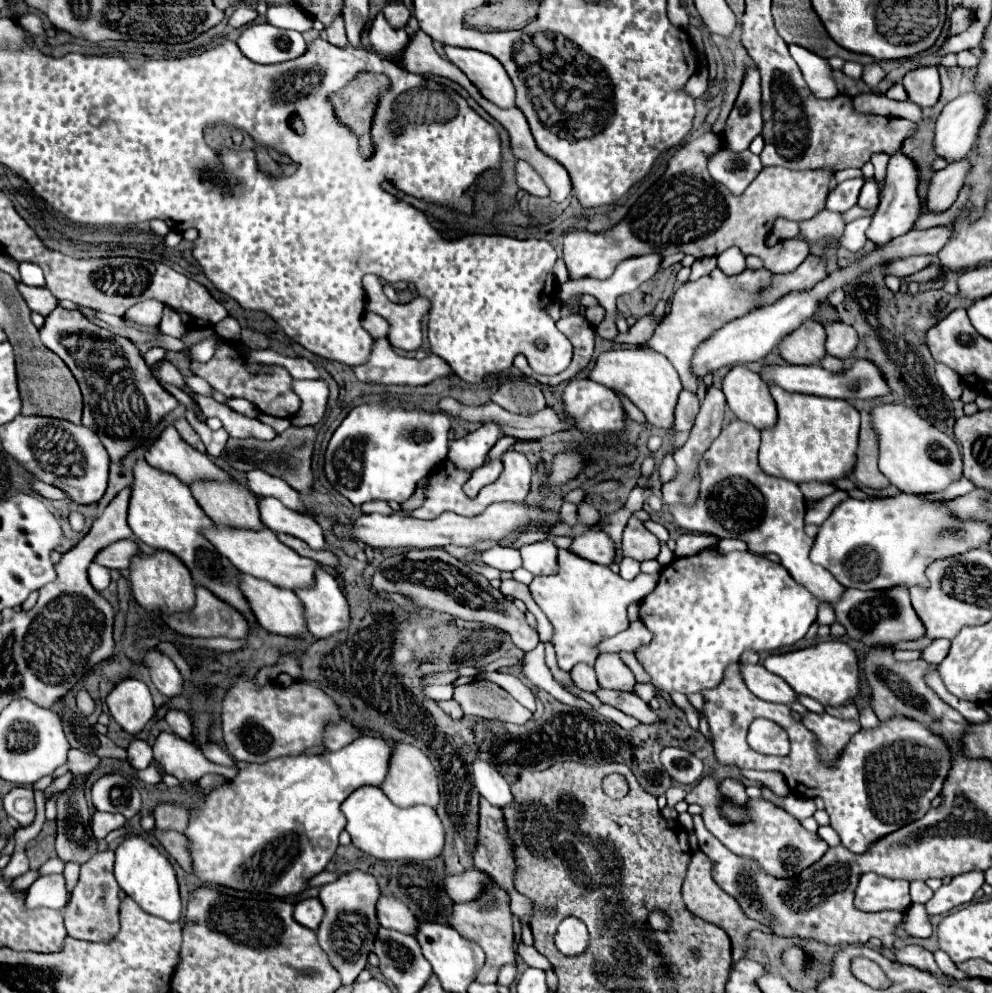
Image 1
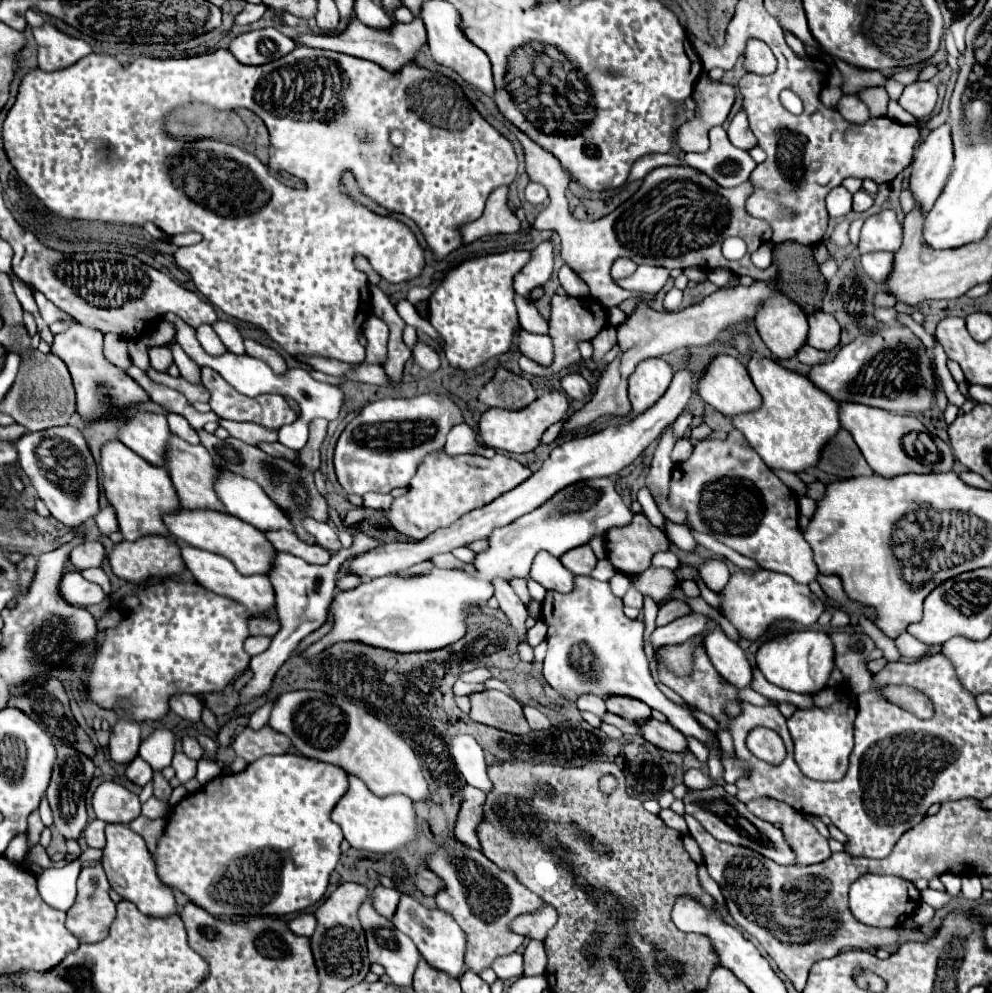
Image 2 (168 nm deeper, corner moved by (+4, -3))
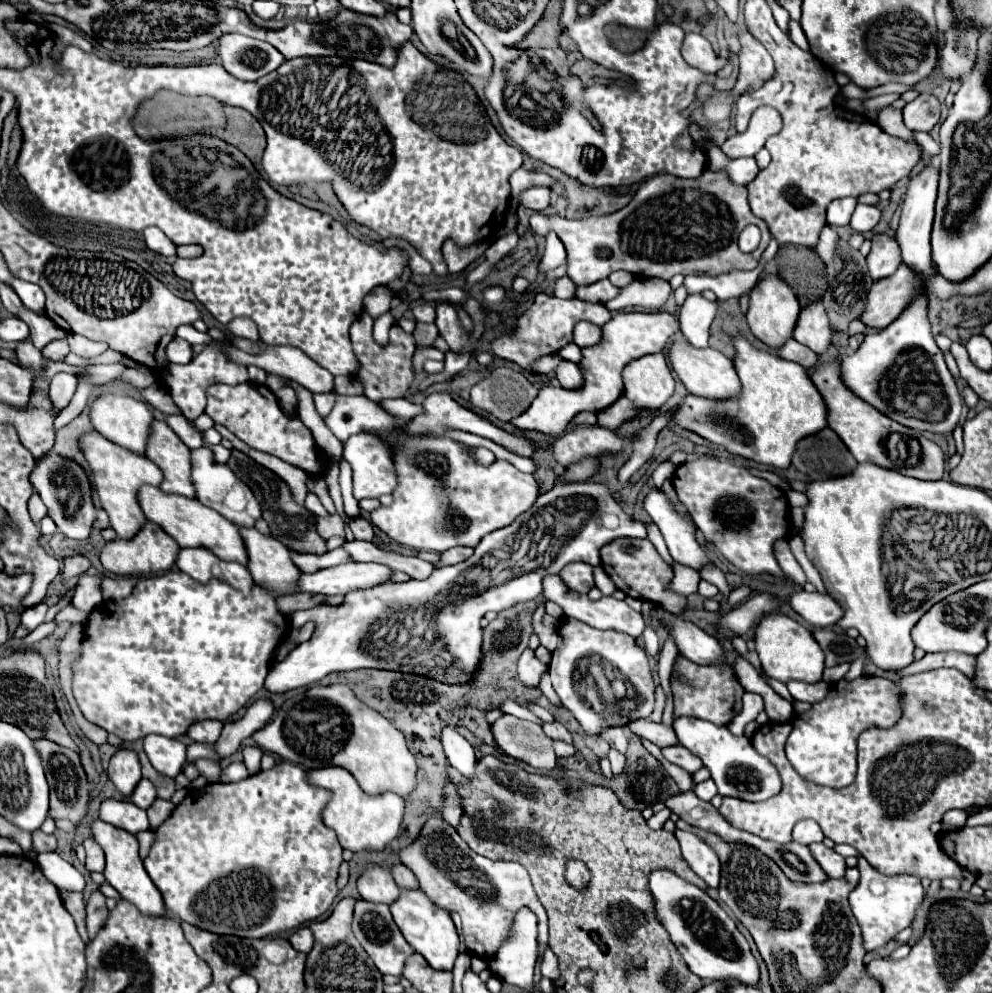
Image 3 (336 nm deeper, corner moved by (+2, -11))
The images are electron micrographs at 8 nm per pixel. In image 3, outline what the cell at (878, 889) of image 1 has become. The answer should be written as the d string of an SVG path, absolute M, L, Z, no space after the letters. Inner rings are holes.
M862 855L858 857L858 871L860 883L850 893L850 907L862 929L866 951L874 951L878 947L884 947L890 939L894 939L902 929L906 929L914 921L916 911L924 901L924 889L920 885L920 879L914 875L904 873L888 877L878 873Z

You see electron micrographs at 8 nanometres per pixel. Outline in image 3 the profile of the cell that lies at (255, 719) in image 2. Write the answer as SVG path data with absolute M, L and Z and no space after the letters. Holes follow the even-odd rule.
M244 747L242 749L244 753L244 763L248 767L248 771L254 775L260 771L260 757L262 757L262 747Z

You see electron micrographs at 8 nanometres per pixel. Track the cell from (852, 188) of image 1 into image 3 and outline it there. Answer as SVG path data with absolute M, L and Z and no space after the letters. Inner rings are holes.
M842 197L842 199L834 199L828 205L828 225L848 225L850 217L854 213L856 207L856 197Z

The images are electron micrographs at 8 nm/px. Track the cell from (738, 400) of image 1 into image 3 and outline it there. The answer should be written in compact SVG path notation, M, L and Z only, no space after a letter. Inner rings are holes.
M674 341L670 347L670 361L672 369L678 373L692 395L702 395L704 399L732 399L734 395L738 395L738 391L742 391L734 363L712 347L694 349L688 341Z

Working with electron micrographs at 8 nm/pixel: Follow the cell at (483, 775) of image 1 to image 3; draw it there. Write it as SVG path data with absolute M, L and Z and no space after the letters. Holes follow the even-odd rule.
M444 729L442 731L442 745L444 753L454 769L458 769L464 777L474 777L476 775L476 765L478 757L474 753L474 747L454 729Z

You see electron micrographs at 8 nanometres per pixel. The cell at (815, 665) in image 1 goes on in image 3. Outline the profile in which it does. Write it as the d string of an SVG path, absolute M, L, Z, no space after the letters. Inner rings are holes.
M766 615L758 627L756 627L756 651L762 663L764 675L790 683L790 681L804 681L804 683L818 683L822 681L824 673L824 655L818 647L818 641L812 637L812 633L796 623L790 617L784 615Z

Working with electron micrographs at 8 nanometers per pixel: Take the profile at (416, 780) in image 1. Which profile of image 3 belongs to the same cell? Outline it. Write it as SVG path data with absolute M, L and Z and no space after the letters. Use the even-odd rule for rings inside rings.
M314 685L306 693L286 699L274 719L258 729L252 739L264 751L276 753L308 771L330 767L332 763L344 767L368 795L392 791L406 797L416 787L418 767L406 747L404 735L378 711L358 701L346 685Z

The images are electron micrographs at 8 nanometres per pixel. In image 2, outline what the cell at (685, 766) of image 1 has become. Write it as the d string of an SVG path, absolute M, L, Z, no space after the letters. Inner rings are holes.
M690 769L684 773L684 785L690 789L710 789L714 787L714 779L698 769Z

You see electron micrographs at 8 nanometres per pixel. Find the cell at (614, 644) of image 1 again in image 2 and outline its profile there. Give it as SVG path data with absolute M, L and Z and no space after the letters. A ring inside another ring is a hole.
M690 613L686 617L680 617L680 619L664 625L664 627L656 627L654 633L650 635L650 643L654 645L654 649L664 647L664 645L684 643L690 637L698 635L700 631L704 631L706 625L708 625L708 619L710 617L700 615L700 613Z

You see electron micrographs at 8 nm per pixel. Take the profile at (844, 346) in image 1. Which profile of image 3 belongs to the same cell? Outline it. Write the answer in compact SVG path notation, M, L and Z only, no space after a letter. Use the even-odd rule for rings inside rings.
M812 303L800 311L794 339L818 355L822 355L832 345L832 329L822 303Z

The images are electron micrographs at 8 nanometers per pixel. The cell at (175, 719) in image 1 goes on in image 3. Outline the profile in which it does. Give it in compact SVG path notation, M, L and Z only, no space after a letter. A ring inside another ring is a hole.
M196 759L196 761L192 761L192 765L196 765L198 767L198 771L200 771L200 775L204 775L210 783L214 783L214 781L218 781L218 777L220 777L220 765L216 765L214 761L210 761L210 759Z

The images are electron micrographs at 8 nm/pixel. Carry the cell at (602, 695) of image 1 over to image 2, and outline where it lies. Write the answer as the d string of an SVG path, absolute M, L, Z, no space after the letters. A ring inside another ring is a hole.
M650 719L648 723L640 723L646 741L650 741L652 745L664 749L664 751L676 751L682 753L688 749L688 741L684 735L680 735L680 731L676 731L670 723L660 723L656 719Z

